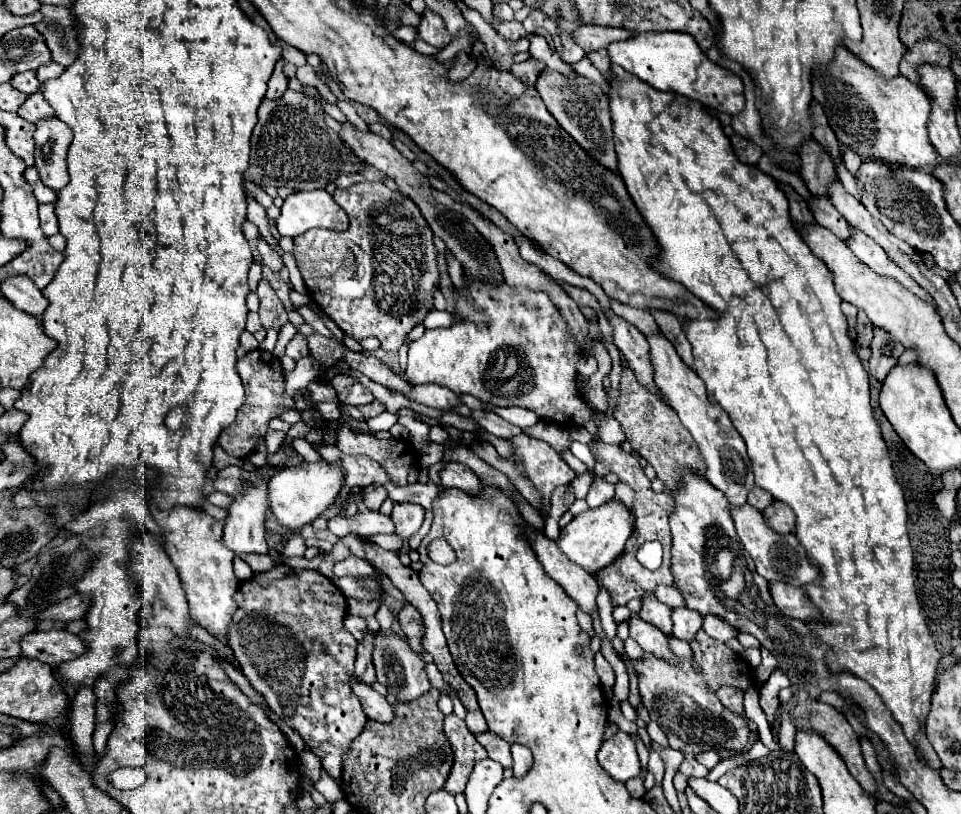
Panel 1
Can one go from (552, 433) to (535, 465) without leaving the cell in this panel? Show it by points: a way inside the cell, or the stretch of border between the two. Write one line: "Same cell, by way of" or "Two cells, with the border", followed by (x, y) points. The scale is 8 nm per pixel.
Two cells, with the border (523, 433), (547, 442), (561, 455)

